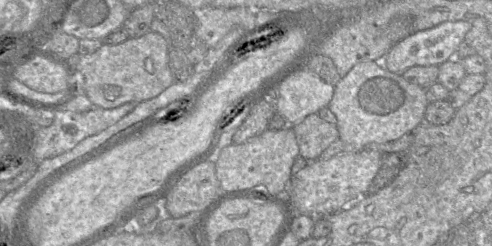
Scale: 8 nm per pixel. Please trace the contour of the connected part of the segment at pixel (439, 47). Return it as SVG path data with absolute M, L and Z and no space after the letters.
M465 21L443 22L433 28L411 33L397 42L387 54L376 60L376 63L390 72L402 75L413 66L439 66L442 63L455 58L460 44L472 25Z

